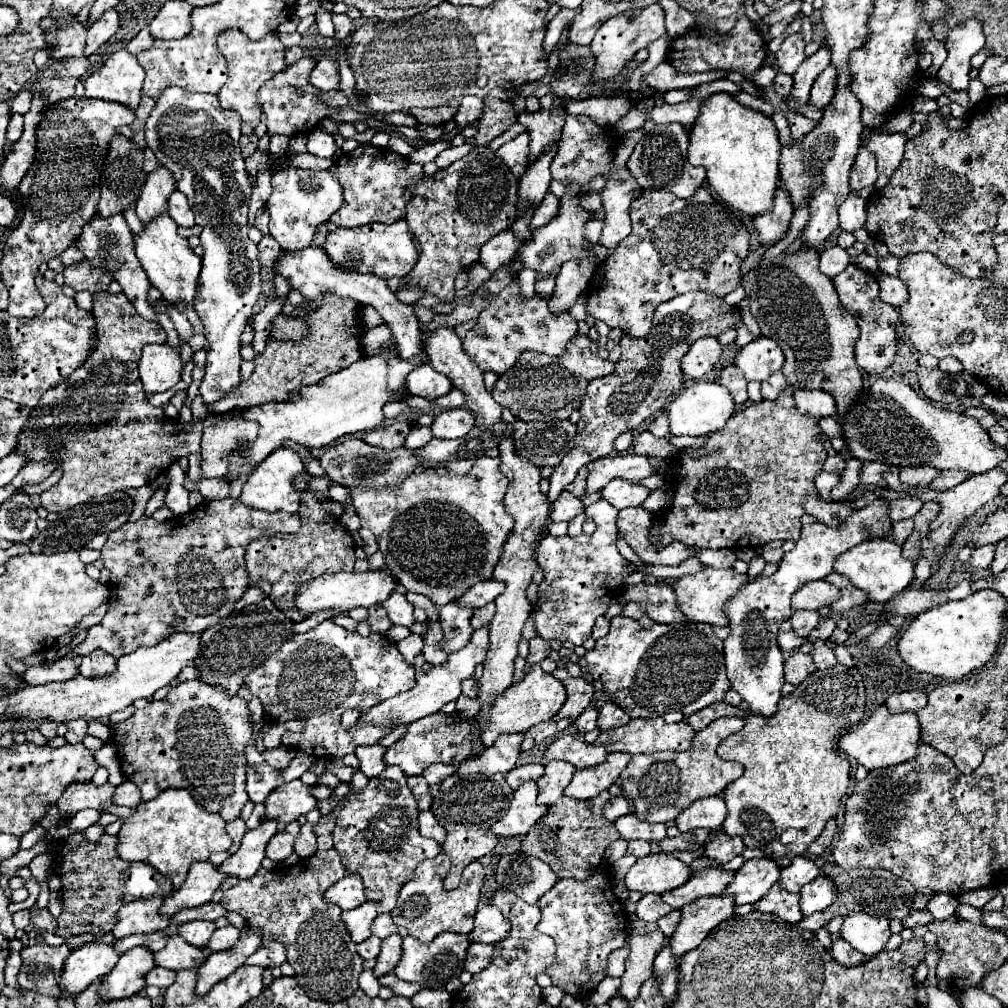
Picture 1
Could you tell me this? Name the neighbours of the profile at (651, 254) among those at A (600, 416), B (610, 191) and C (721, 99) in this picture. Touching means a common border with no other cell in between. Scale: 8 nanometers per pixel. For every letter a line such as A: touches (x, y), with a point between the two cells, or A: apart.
A: touches (668, 301)
B: touches (630, 225)
C: touches (722, 200)

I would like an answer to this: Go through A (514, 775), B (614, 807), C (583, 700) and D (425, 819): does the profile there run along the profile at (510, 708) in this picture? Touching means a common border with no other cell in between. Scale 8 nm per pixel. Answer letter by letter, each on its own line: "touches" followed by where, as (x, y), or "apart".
A: apart
B: apart
C: touches (564, 699)
D: apart

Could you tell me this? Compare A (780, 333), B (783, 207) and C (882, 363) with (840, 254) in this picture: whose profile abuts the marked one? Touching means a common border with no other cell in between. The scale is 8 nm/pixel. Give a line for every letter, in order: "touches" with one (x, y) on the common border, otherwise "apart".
A: touches (821, 271)
B: apart
C: touches (841, 270)

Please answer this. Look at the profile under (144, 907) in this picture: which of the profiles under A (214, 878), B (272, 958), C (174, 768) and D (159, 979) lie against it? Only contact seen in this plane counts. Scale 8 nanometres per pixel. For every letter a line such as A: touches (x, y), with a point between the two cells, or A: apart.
A: touches (160, 907)
B: apart
C: apart
D: apart

